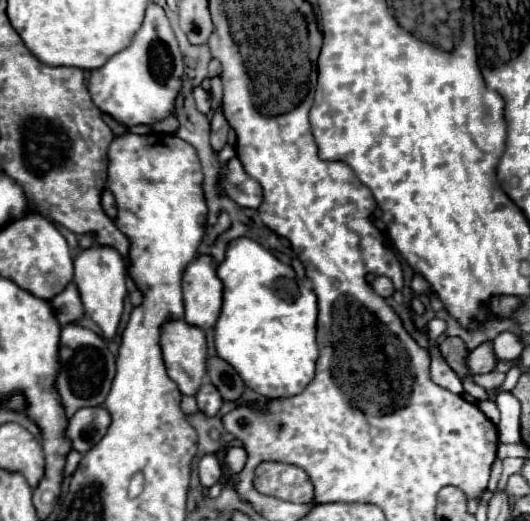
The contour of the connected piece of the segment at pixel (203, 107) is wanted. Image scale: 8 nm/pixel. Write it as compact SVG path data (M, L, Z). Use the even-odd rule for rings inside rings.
M196 87L192 95L194 95L194 101L196 101L196 109L200 113L208 113L210 111L210 95L208 95L208 91L204 91L202 87Z

